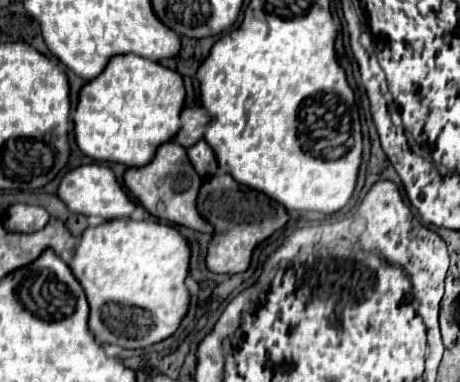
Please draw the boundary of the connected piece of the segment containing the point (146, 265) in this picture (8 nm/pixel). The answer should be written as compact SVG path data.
M109 220L107 224L87 228L81 242L75 248L75 256L69 262L75 278L81 282L89 296L91 316L89 328L103 344L119 344L123 348L147 348L173 336L185 318L191 302L185 280L189 276L191 246L185 236L167 224L159 222L135 222L135 220Z

